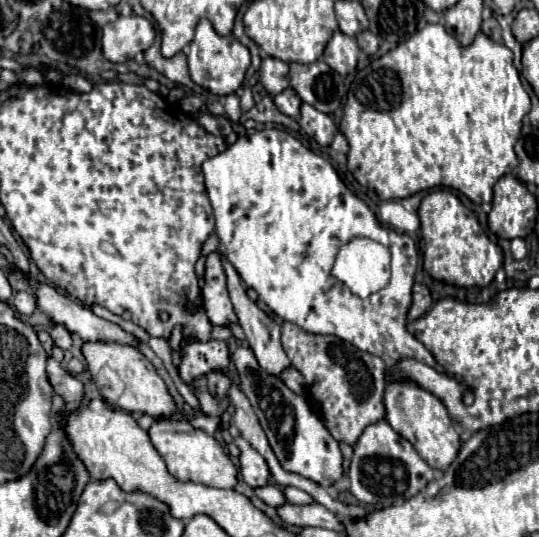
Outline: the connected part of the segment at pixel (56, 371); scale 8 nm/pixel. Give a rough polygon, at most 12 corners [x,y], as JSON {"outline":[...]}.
{"outline":[[54,358],[46,372],[64,406],[76,410],[84,394],[82,382]]}

